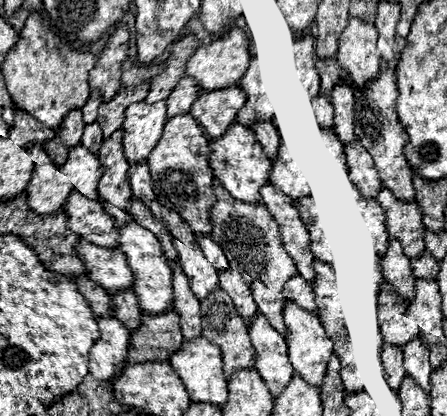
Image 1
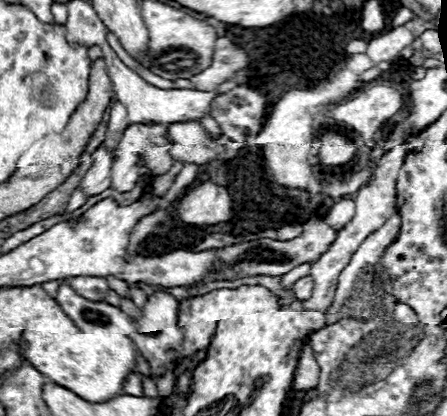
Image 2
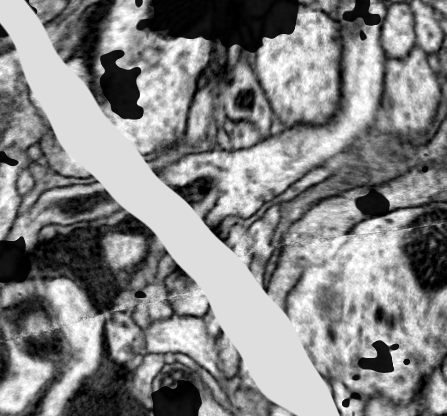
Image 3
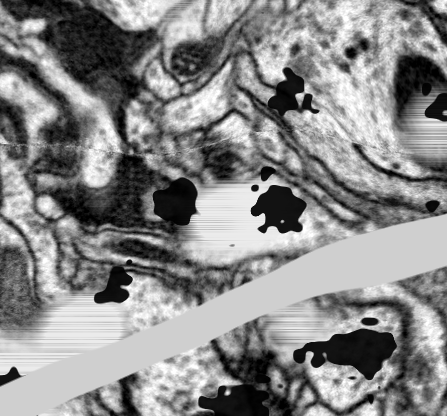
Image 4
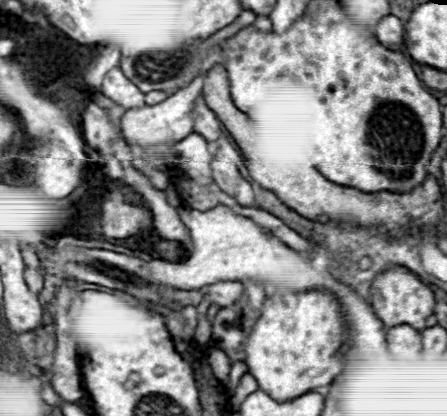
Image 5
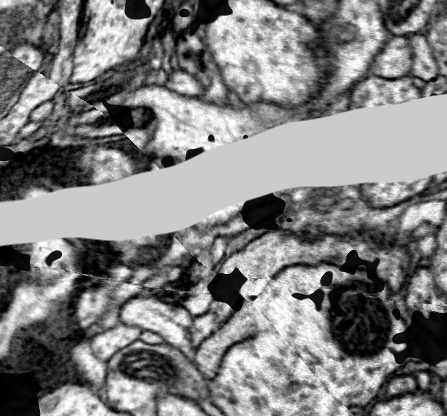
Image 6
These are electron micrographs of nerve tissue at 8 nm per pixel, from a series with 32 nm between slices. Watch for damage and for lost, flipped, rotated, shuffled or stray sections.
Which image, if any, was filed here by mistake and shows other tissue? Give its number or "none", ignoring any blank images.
1

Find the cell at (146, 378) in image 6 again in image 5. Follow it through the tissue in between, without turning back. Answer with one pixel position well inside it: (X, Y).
(150, 56)

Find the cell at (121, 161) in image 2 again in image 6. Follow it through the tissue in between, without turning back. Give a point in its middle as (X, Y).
(197, 302)

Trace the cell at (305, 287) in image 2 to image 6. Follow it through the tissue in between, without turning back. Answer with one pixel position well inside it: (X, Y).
(37, 115)

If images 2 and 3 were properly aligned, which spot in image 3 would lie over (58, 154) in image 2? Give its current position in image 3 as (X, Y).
(306, 247)

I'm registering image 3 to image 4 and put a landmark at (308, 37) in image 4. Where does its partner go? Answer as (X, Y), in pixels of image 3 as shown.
(346, 348)

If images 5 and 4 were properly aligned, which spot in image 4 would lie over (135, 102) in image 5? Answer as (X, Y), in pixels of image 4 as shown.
(173, 95)

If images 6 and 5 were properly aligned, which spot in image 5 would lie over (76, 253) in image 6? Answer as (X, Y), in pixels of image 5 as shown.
(79, 180)

